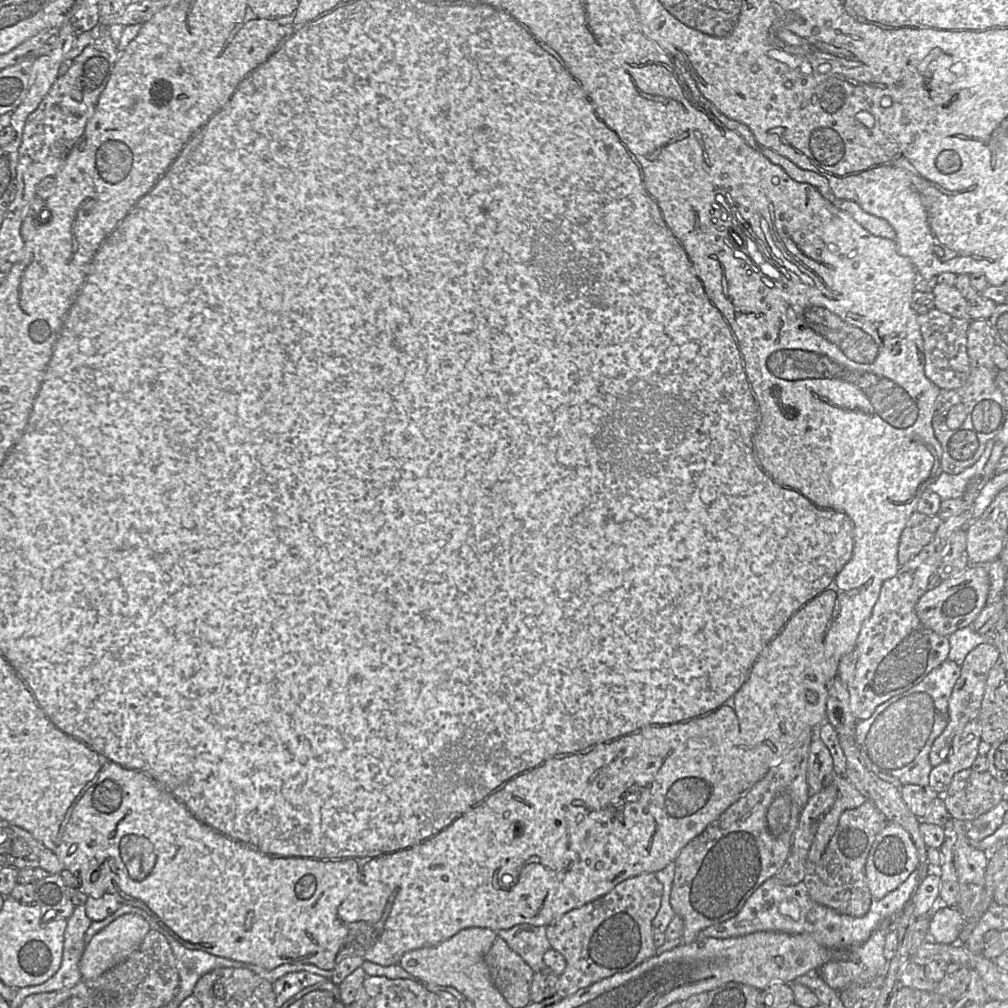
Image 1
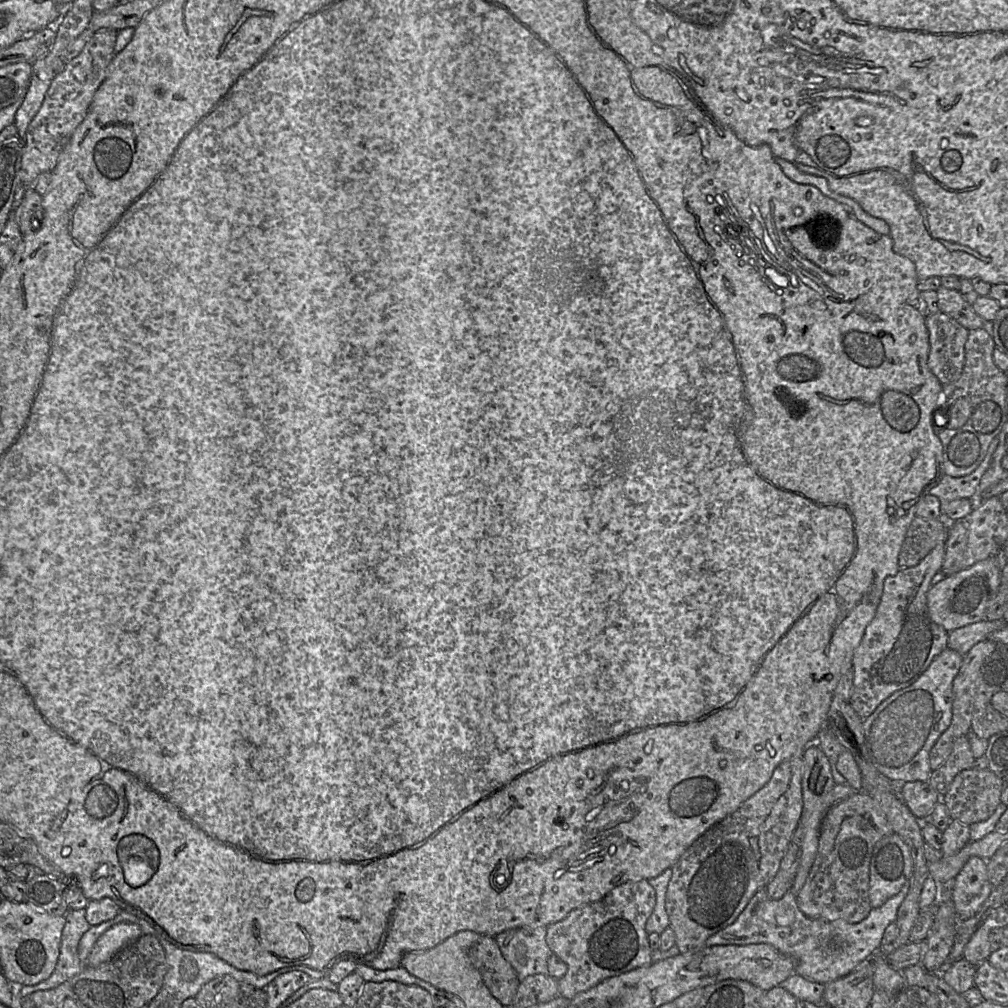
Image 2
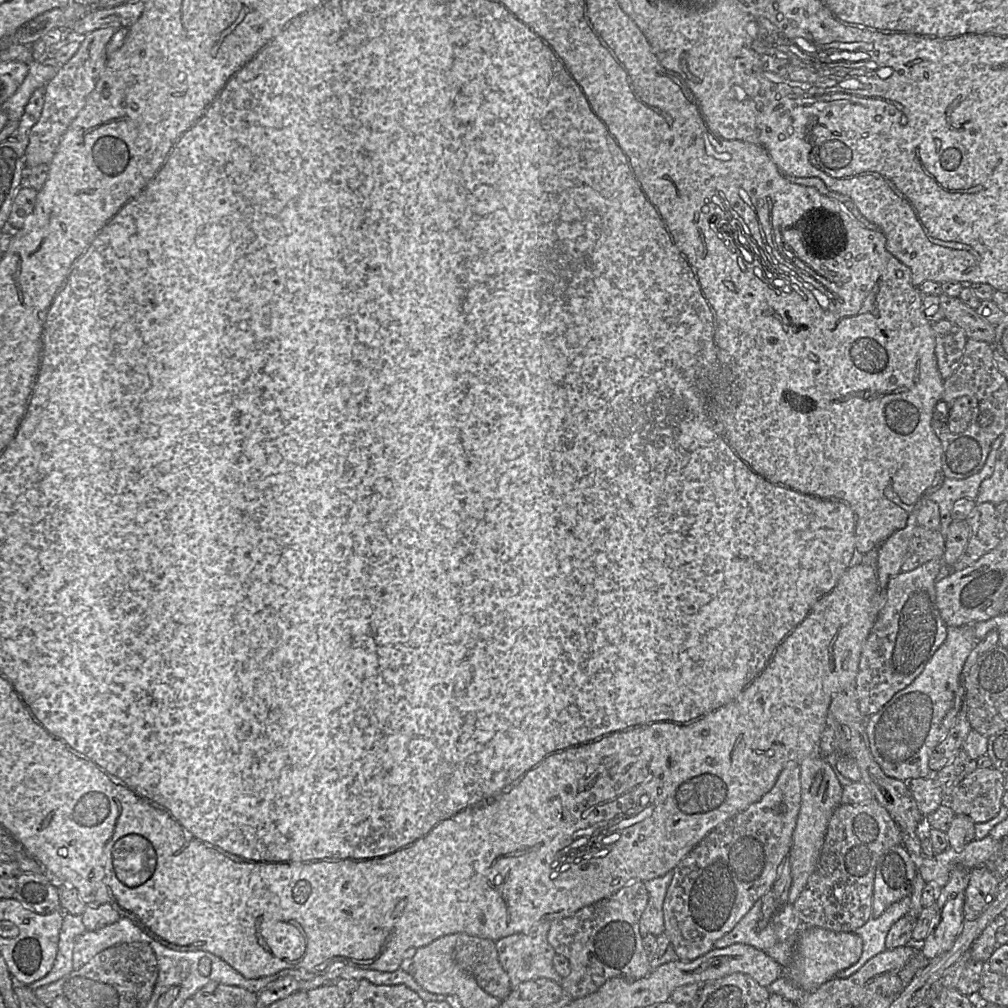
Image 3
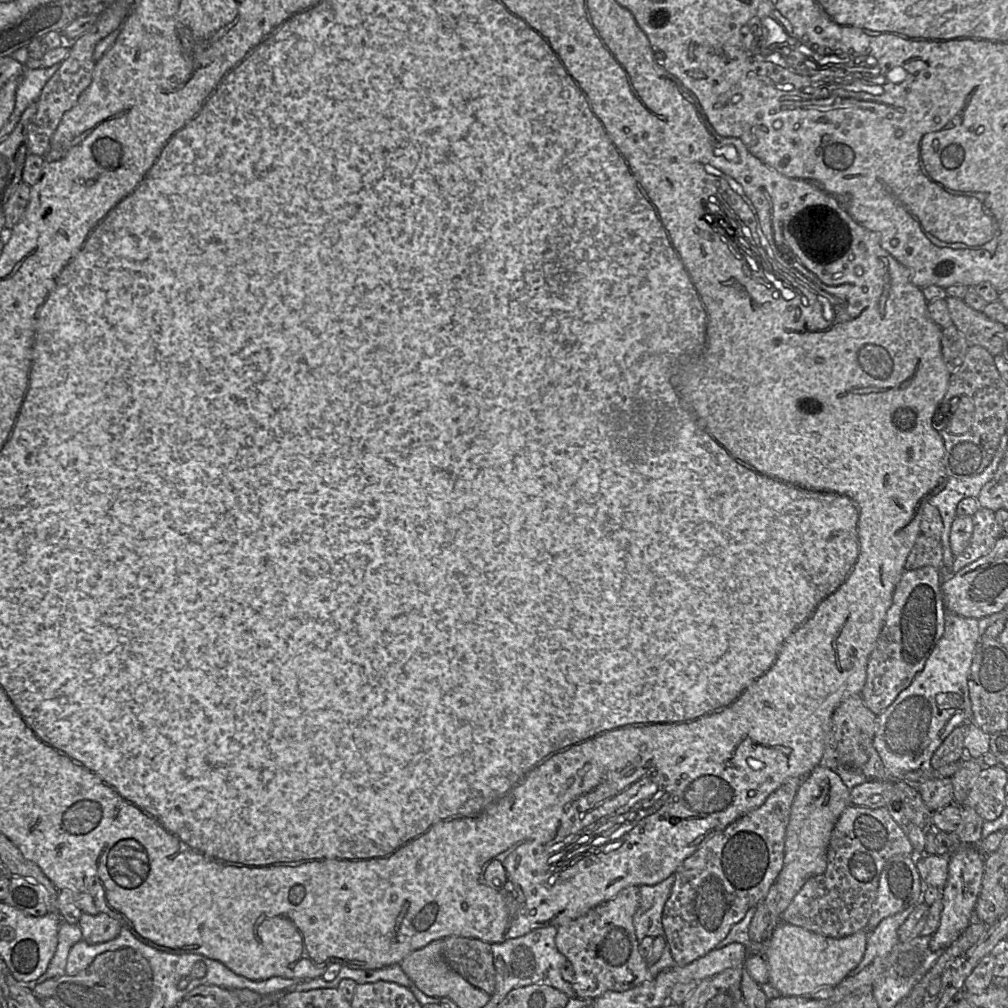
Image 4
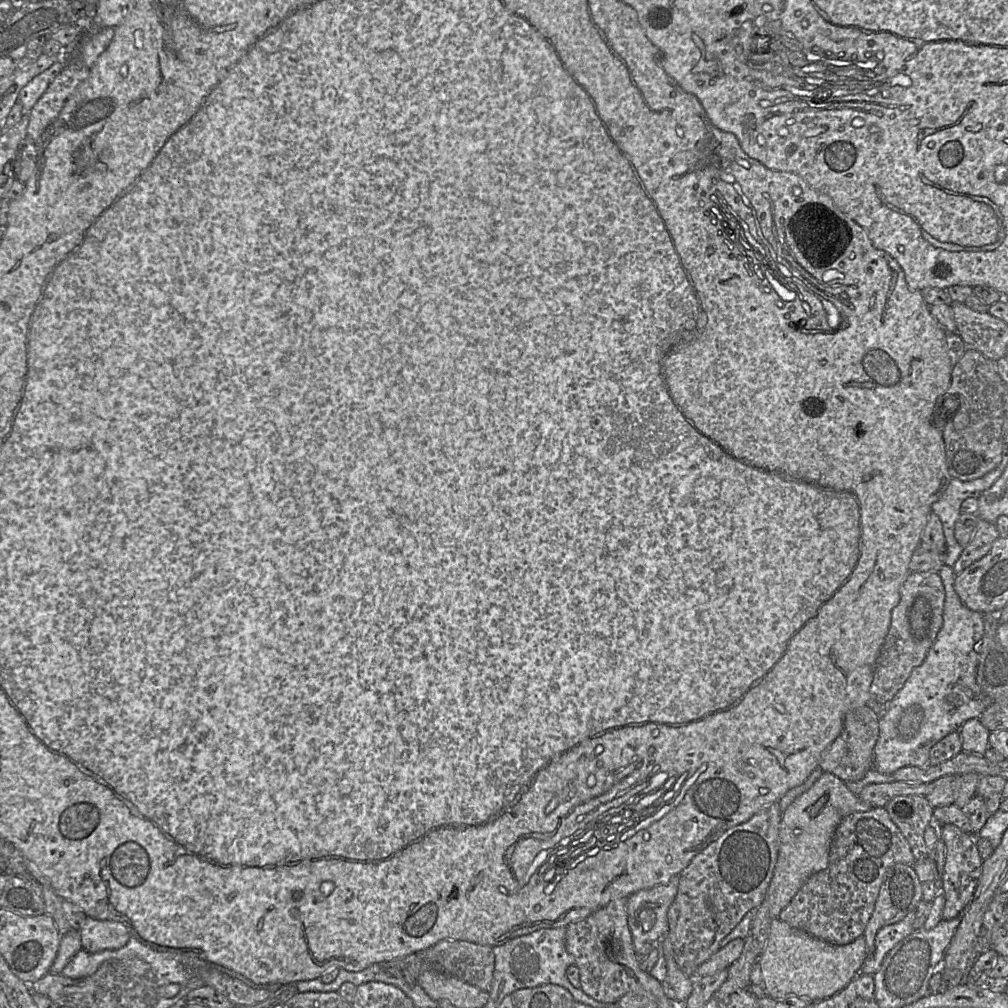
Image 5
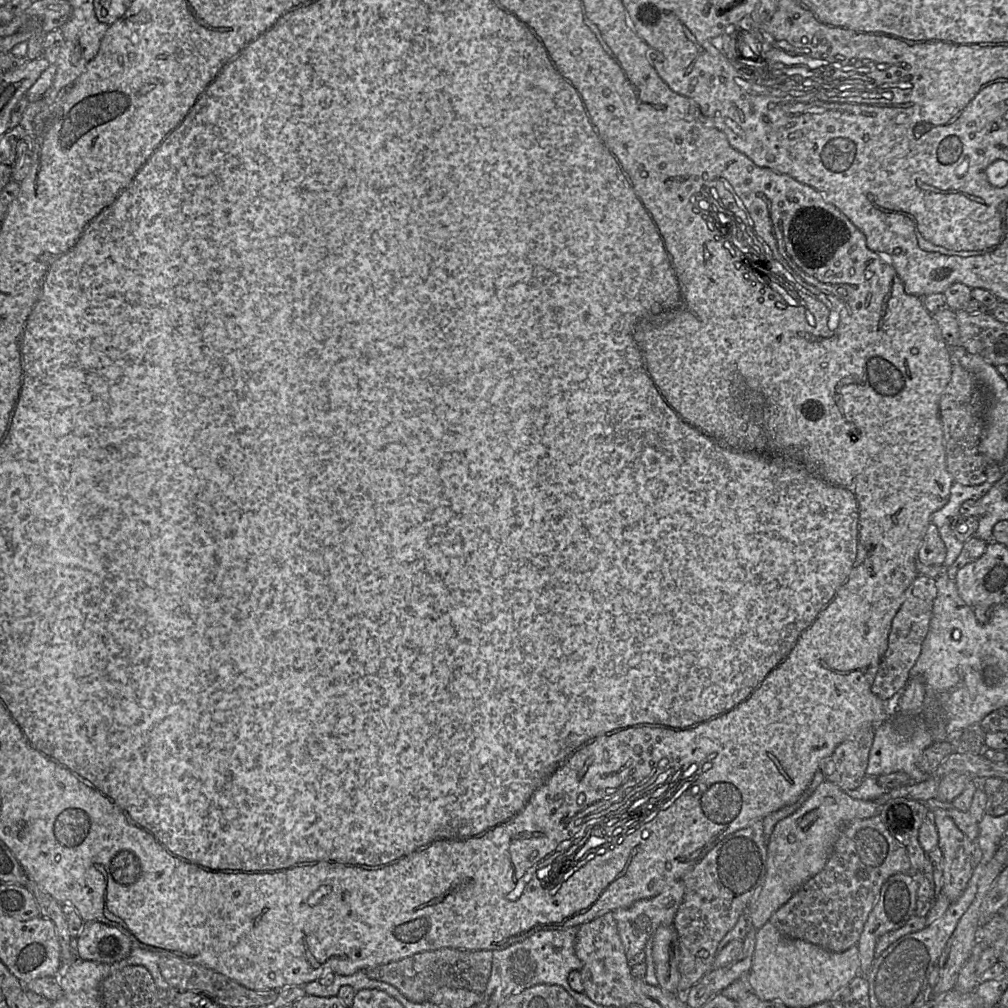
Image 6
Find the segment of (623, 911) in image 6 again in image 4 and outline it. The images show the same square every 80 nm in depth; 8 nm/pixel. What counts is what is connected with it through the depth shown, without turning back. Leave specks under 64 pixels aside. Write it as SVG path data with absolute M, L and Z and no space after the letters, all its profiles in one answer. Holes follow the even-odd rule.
M675 875L655 885L639 886L640 903L633 917L637 940L664 935L662 914L675 882Z

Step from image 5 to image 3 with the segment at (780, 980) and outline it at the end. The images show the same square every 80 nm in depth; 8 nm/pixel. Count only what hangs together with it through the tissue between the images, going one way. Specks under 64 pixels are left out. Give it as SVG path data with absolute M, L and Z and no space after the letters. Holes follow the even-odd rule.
M804 927L796 946L792 963L784 969L789 978L806 993L812 993L835 975L855 964L862 954L862 939L854 932L835 932L817 927Z

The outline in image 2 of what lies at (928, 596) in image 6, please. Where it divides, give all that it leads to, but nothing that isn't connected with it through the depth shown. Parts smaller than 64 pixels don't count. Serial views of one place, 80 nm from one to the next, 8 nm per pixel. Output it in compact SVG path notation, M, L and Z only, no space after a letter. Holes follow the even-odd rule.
M939 542L917 565L908 568L902 569L900 568L896 575L888 576L885 578L883 584L883 592L880 598L880 602L877 606L875 616L866 627L861 642L855 649L853 655L852 664L854 676L850 705L855 711L855 713L858 715L858 717L860 717L861 719L866 719L867 717L869 717L879 706L879 704L886 700L887 698L889 698L893 693L913 684L917 680L917 678L928 668L933 659L948 647L948 632L945 629L943 629L940 625L933 622L929 617L927 611L927 592L931 587L930 582L933 576L938 571L940 571L944 560L944 555L945 555L945 542Z

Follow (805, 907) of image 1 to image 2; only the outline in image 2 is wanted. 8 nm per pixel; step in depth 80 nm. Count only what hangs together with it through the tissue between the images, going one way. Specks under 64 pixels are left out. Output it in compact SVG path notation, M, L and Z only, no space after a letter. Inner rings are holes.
M910 880L882 906L872 907L861 922L849 923L843 919L827 921L808 918L799 909L797 896L792 891L788 891L781 899L773 900L768 896L766 888L762 888L731 925L707 939L706 946L770 944L795 961L797 975L812 982L826 984L847 976L861 962L879 951L884 932L891 923L896 922L898 909L909 889ZM832 941L840 941L841 948L831 948Z

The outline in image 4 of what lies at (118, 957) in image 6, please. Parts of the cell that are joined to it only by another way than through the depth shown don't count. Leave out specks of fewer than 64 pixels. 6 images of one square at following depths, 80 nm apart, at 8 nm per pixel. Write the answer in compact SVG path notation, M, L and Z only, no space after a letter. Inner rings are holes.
M82 913L79 926L82 936L89 944L98 944L115 939L121 929L122 924L106 913L91 915Z

